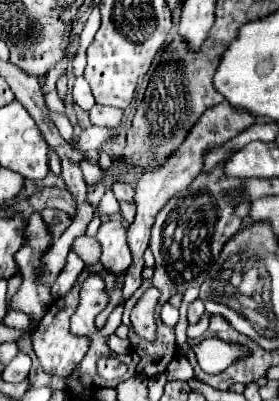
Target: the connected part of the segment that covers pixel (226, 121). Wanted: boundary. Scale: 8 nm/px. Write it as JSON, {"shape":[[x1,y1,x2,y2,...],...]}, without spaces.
{"shape":[[222,102,214,108,210,108,208,112,204,112,204,116,196,122,196,128,192,128,192,132,188,134,186,142,156,170,144,170,138,186,136,186,136,220,130,224,128,228,128,244,132,250,132,264,126,272,126,284,124,284,124,302,138,290,138,286,142,284,142,268,144,268,144,250,148,248,150,242,150,228,156,220,156,212,160,212,160,208,172,198,176,196,176,192,184,192,184,188,188,188,188,184,192,184,192,180,200,174,202,170,202,158,204,154,218,144,224,144,226,140,234,138,240,128,248,128,254,122,252,116,248,116,248,112,240,112,240,110,232,110,230,104]]}

